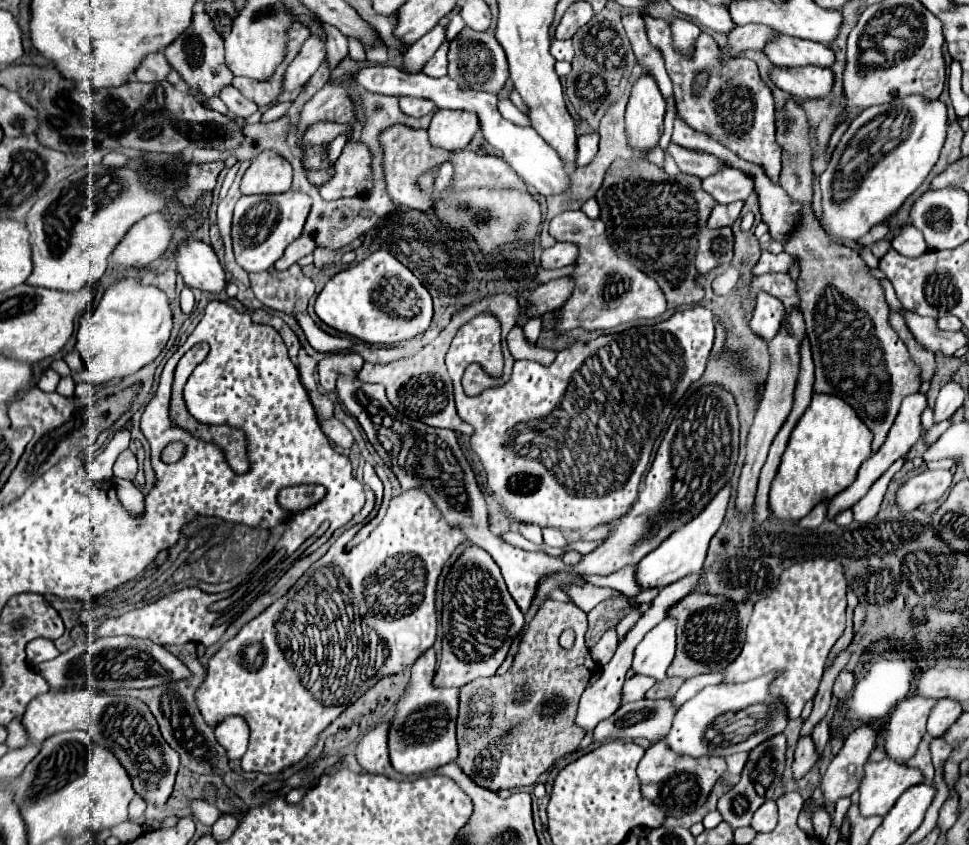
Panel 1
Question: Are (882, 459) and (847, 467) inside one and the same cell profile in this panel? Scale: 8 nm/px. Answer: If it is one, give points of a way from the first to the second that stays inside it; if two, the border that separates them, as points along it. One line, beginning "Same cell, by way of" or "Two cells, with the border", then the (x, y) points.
Two cells, with the border (828, 501), (853, 484), (857, 479), (859, 468), (863, 465), (863, 462), (867, 461), (867, 458), (872, 456), (872, 453)

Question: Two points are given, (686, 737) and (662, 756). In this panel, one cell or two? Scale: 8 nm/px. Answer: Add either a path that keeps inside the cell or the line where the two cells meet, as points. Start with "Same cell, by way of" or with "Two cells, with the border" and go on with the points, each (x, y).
Two cells, with the border (663, 739), (667, 743), (667, 746), (677, 754), (690, 756), (691, 758), (702, 758), (707, 756), (725, 757)

